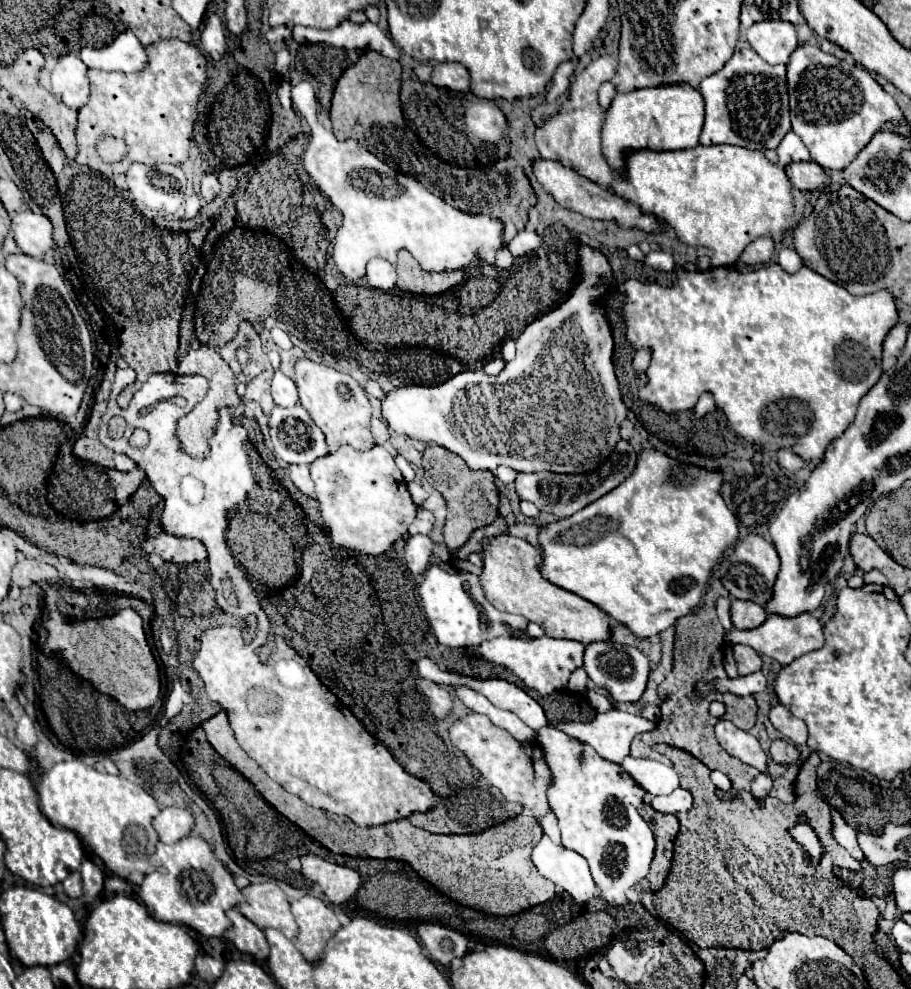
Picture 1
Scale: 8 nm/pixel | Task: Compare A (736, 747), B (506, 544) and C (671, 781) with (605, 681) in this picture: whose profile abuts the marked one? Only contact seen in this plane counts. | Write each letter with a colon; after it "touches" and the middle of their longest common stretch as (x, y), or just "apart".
A: apart
B: touches (597, 640)
C: apart

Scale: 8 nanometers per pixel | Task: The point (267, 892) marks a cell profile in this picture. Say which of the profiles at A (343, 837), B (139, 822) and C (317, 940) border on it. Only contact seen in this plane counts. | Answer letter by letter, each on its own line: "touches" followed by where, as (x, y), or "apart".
A: apart
B: apart
C: touches (297, 927)

